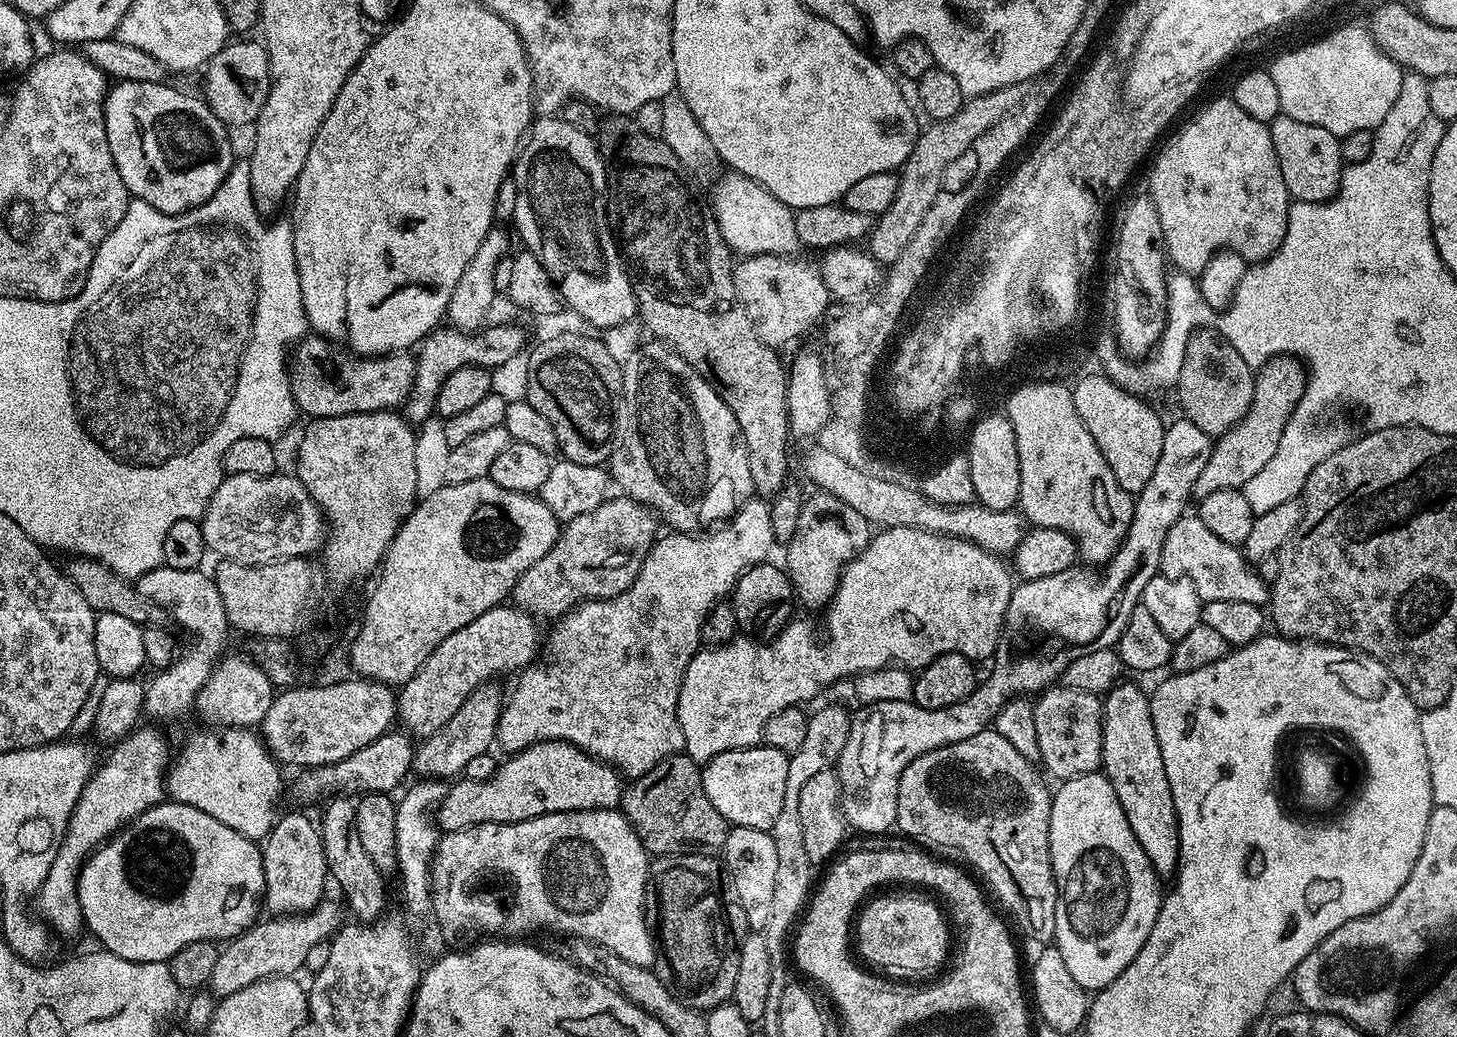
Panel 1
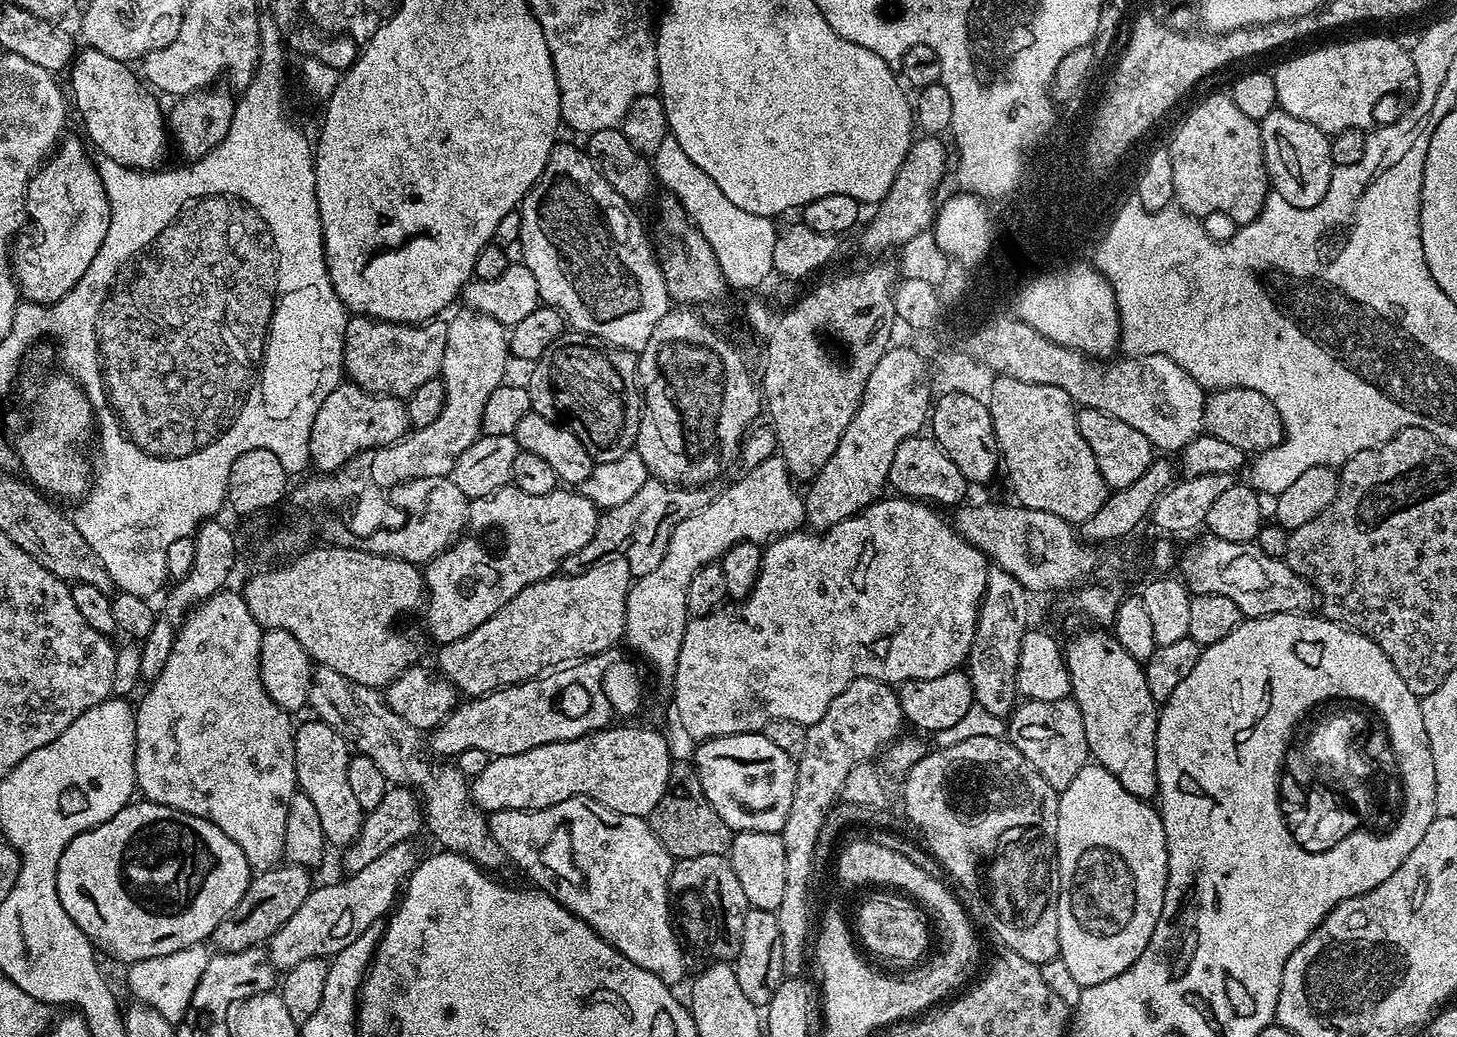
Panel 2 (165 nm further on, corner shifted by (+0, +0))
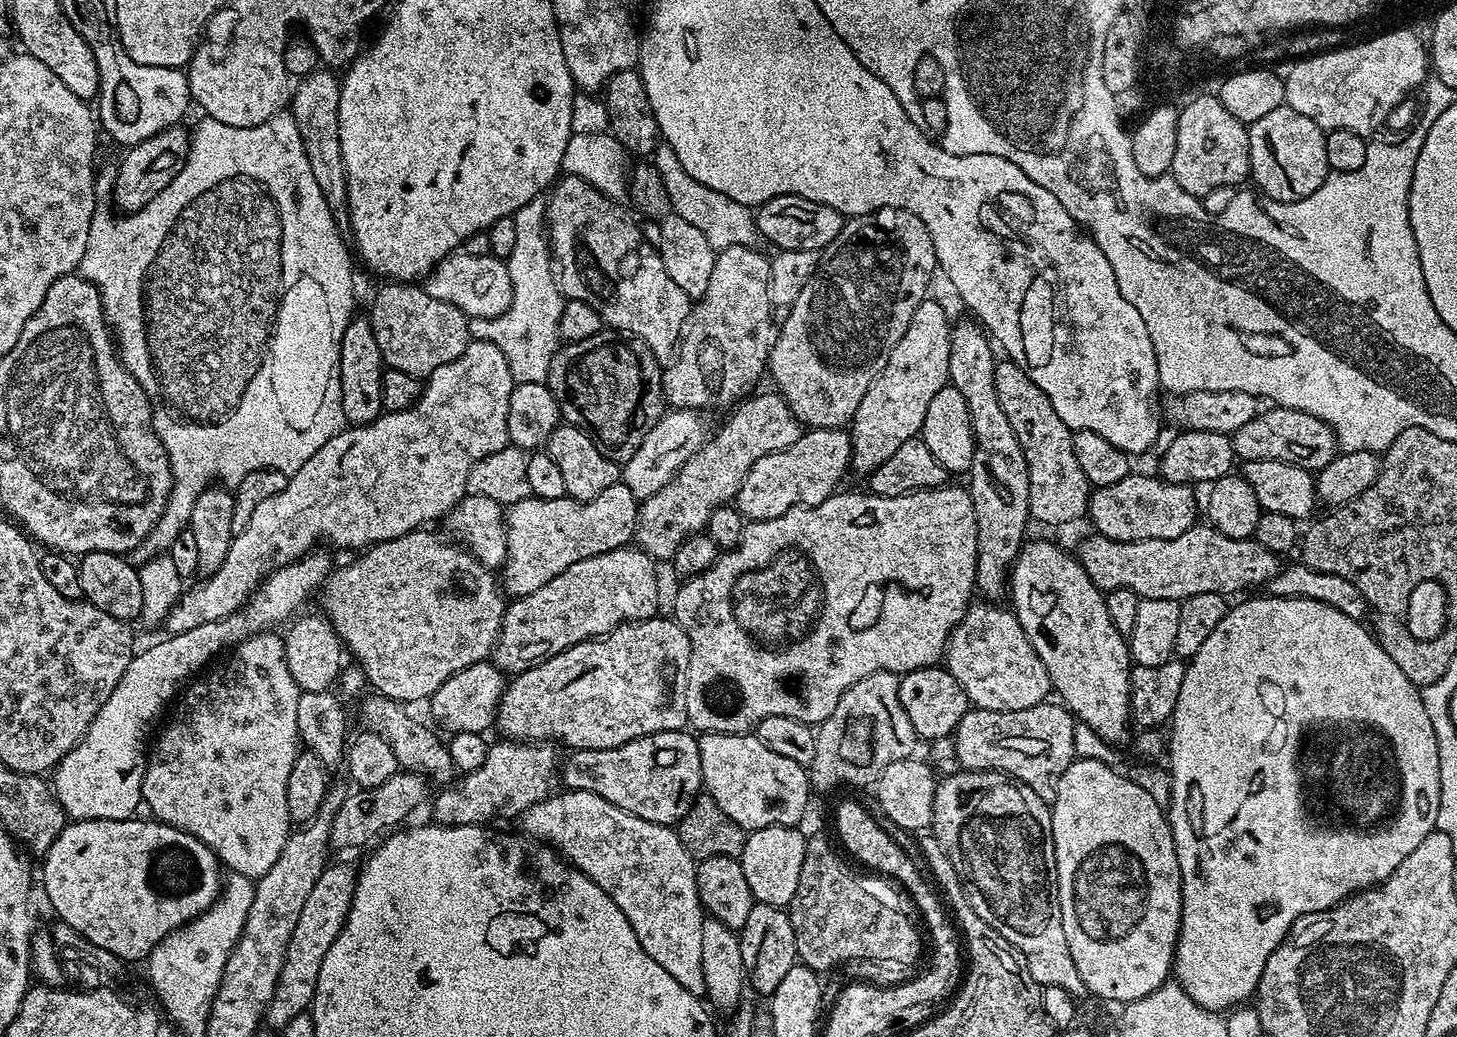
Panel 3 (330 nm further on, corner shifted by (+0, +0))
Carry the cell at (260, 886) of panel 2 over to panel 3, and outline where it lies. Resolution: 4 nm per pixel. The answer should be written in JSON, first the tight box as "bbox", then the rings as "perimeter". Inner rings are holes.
{"bbox":[330,770,430,849],"perimeter":[[[397,770],[393,776],[386,778],[386,782],[382,782],[382,786],[349,791],[338,814],[334,816],[334,822],[330,828],[331,847],[333,849],[360,848],[363,844],[371,845],[381,834],[403,825],[405,823],[403,820],[424,799],[424,803],[429,799],[430,791],[428,792],[427,783],[429,781],[419,772]]]}

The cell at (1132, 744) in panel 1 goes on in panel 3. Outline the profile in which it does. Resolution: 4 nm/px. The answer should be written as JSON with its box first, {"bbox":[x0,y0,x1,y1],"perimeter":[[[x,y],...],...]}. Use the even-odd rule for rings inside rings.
{"bbox":[1007,539,1134,744],"perimeter":[[[1029,539],[1012,563],[1008,577],[1007,591],[1012,592],[1011,611],[1015,612],[1030,646],[1042,658],[1042,666],[1050,674],[1055,695],[1079,723],[1090,726],[1094,734],[1103,740],[1116,744],[1130,729],[1130,673],[1134,661],[1128,650],[1125,633],[1114,630],[1110,622],[1110,610],[1106,610],[1105,593],[1090,582],[1090,574],[1080,565],[1079,559],[1064,548],[1048,540]]]}

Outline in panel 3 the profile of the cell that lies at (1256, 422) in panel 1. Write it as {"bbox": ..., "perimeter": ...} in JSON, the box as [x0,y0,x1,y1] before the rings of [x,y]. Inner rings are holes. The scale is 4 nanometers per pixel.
{"bbox":[1087,474,1197,542],"perimeter":[[[1129,474],[1114,486],[1095,489],[1091,493],[1087,519],[1097,533],[1118,542],[1142,542],[1154,538],[1178,538],[1197,523],[1196,496],[1186,484],[1171,484],[1159,475]]]}

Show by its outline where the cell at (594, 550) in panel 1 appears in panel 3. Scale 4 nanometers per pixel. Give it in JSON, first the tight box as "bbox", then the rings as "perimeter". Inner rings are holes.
{"bbox":[634,390,802,561],"perimeter":[[[775,390],[755,396],[731,409],[732,417],[717,432],[715,429],[714,435],[705,440],[703,446],[676,471],[674,478],[658,490],[658,494],[639,501],[640,513],[636,516],[634,540],[653,560],[671,561],[686,538],[705,531],[710,514],[735,501],[736,491],[758,458],[766,458],[766,454],[786,450],[786,446],[794,446],[794,442],[798,442],[802,425],[783,396]]]}

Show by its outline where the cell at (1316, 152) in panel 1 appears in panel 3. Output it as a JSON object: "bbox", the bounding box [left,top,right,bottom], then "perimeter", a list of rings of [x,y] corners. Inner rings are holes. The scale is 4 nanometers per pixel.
{"bbox":[1247,106,1328,202],"perimeter":[[[1281,106],[1258,118],[1258,122],[1247,125],[1247,130],[1250,176],[1253,181],[1256,179],[1255,187],[1263,195],[1282,202],[1294,202],[1314,194],[1328,177],[1325,129],[1310,122],[1306,114]]]}

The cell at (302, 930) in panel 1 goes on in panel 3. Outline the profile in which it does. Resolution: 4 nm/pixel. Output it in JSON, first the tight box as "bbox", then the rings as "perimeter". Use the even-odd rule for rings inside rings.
{"bbox":[431,738,558,826],"perimeter":[[[507,738],[493,743],[486,754],[486,762],[478,770],[465,772],[451,786],[433,795],[431,819],[442,826],[491,825],[492,820],[508,820],[511,816],[523,817],[528,809],[541,804],[553,795],[552,783],[558,780],[556,752],[548,742],[517,742]]]}

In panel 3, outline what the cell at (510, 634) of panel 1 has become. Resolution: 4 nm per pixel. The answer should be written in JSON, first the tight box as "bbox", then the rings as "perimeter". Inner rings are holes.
{"bbox":[490,546,660,674],"perimeter":[[[636,546],[615,548],[606,554],[574,562],[574,566],[562,570],[558,578],[550,578],[550,582],[534,590],[534,594],[513,599],[505,607],[500,639],[490,657],[491,663],[505,674],[525,672],[532,665],[541,664],[559,652],[565,652],[570,646],[608,635],[619,624],[629,620],[652,619],[657,615],[656,603],[660,600],[660,584],[656,581],[656,568],[658,568],[657,561]]]}

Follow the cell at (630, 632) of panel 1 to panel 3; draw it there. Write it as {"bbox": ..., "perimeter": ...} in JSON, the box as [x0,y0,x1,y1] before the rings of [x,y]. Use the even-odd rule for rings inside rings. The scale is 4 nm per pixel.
{"bbox":[734,428,852,521],"perimeter":[[[814,428],[801,431],[794,446],[766,454],[750,466],[750,474],[736,491],[734,507],[745,521],[769,520],[786,510],[821,504],[841,487],[840,479],[848,474],[852,461],[852,437],[843,428]]]}

